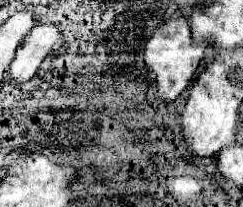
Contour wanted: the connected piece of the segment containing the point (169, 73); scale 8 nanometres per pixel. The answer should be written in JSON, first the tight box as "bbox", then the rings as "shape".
{"bbox":[144,17,208,103],"shape":[[[176,17],[170,19],[168,23],[160,25],[154,35],[148,39],[146,49],[144,49],[144,67],[148,73],[154,75],[156,83],[156,97],[164,103],[172,103],[180,97],[180,93],[192,83],[194,73],[204,57],[208,45],[194,45],[192,35],[190,35],[190,25],[186,17]]]}

